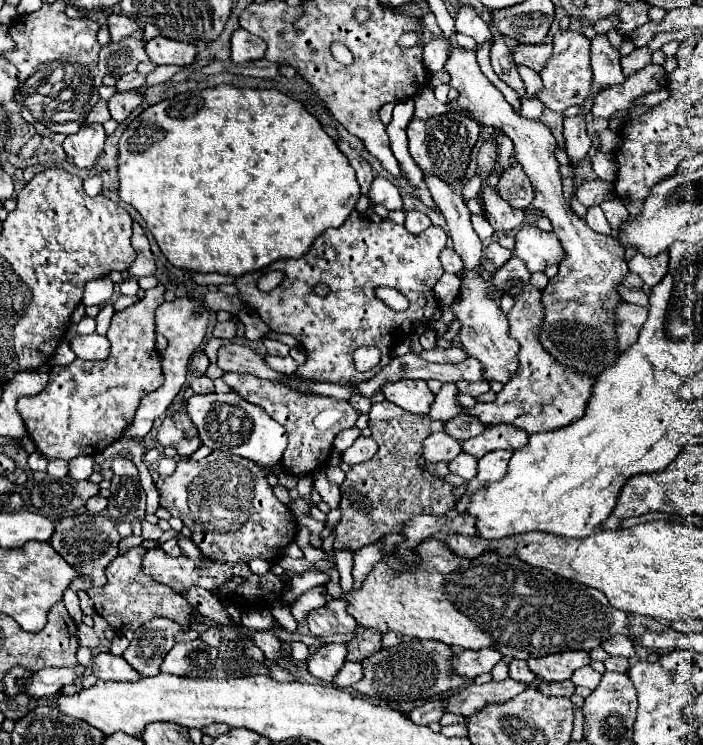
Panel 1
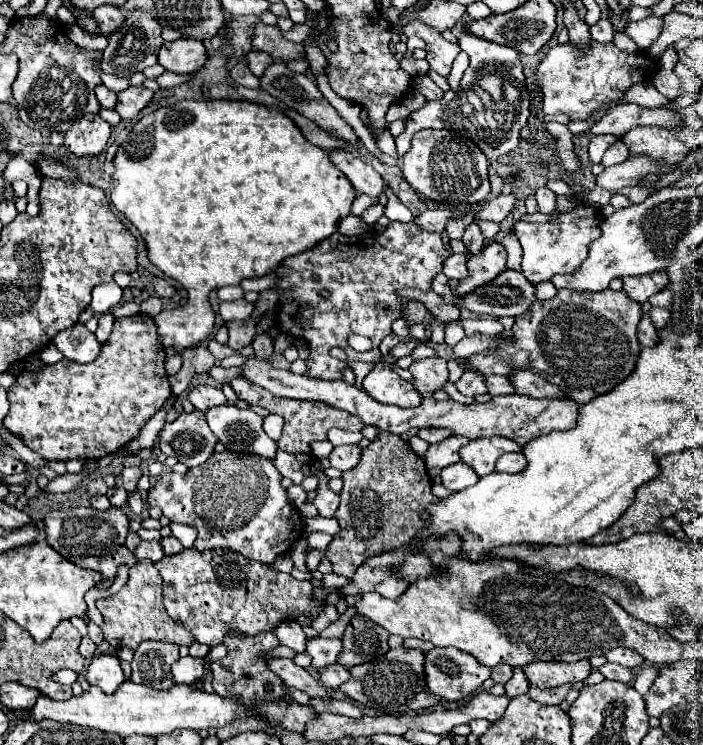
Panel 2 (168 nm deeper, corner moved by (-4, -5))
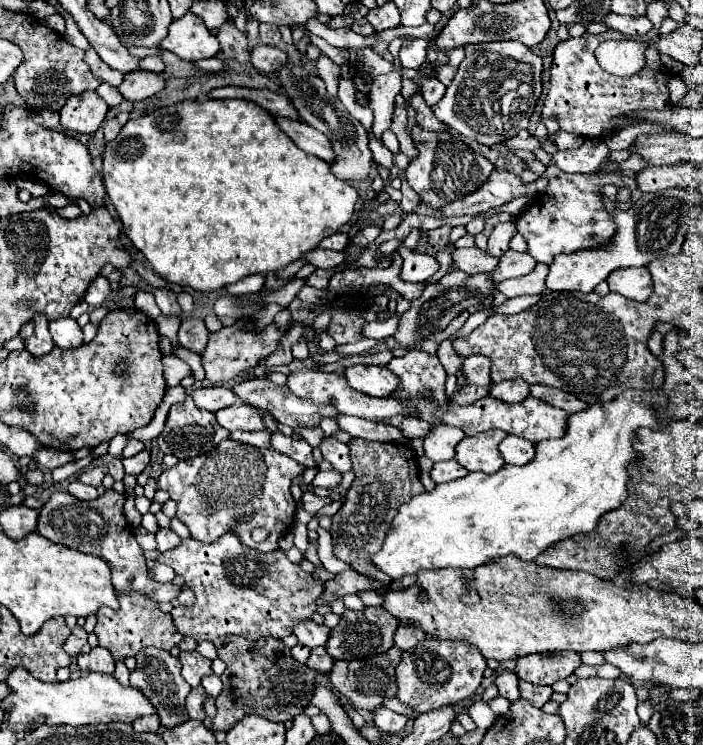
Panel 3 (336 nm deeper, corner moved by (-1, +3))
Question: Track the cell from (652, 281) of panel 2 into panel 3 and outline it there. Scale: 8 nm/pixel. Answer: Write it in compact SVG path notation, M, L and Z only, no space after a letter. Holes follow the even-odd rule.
M624 267L616 269L606 279L610 291L620 293L634 301L646 301L652 293L652 277L646 267Z

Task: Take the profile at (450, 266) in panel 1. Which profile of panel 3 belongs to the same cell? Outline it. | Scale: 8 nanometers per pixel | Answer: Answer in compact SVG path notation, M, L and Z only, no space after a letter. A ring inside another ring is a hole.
M478 247L456 249L452 253L452 259L454 259L454 267L468 273L468 275L492 273L496 269L496 265L498 265L498 257L492 257L490 253L478 249Z

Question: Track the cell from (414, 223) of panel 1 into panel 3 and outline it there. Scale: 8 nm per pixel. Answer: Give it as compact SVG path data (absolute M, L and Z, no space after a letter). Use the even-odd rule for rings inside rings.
M494 169L492 177L468 197L454 201L452 205L442 207L444 217L460 217L460 215L476 215L494 207L502 207L516 197L536 197L546 187L546 179L540 177L534 183L522 183L522 179L506 169Z

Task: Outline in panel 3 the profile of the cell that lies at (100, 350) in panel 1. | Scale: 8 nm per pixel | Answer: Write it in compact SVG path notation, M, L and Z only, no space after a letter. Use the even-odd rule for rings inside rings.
M70 317L50 321L48 331L52 335L54 345L60 347L60 349L74 349L74 347L82 345L82 329Z

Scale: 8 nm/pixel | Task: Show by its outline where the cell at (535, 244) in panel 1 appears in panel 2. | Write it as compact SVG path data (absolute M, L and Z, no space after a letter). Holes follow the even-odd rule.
M581 205L579 209L569 211L551 223L515 223L515 235L519 237L519 243L523 247L525 277L533 285L537 285L541 281L551 279L557 273L573 273L577 265L581 265L587 259L587 249L591 241L599 239L601 221L603 217L599 215L599 211Z

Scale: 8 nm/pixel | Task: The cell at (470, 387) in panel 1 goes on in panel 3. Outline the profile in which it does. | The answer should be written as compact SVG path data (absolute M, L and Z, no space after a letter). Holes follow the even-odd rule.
M470 355L464 359L464 375L468 385L490 385L490 359L486 355Z

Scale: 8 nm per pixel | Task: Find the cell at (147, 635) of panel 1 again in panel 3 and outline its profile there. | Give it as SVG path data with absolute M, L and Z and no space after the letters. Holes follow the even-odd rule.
M156 647L140 651L136 655L136 661L138 661L138 667L130 675L130 685L140 689L148 697L148 701L152 701L152 705L156 705L160 725L170 729L170 727L176 727L176 725L188 721L190 717L186 713L184 701L186 701L186 695L190 693L190 685L180 675L180 661L176 657L172 657L168 651L156 649Z

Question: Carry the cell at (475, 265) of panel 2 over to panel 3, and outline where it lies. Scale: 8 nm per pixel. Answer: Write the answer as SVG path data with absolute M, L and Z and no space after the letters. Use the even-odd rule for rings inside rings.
M500 223L492 229L492 235L488 239L488 253L492 253L494 257L502 257L508 251L508 243L510 239L516 235L516 223Z

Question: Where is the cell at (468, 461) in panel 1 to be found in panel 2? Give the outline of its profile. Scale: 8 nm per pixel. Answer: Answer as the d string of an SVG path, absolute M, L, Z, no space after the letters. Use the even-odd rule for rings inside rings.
M461 461L455 465L447 465L441 471L441 479L443 479L443 485L451 491L463 491L479 481L475 471L469 465L463 465Z

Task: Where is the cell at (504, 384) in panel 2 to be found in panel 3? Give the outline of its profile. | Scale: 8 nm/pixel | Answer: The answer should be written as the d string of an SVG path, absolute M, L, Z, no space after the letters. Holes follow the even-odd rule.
M508 379L502 383L492 383L492 397L506 403L520 403L530 395L530 385L520 379Z

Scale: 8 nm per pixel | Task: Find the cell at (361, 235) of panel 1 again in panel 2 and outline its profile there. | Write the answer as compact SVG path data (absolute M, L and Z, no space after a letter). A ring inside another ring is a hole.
M413 221L409 223L389 223L389 227L383 233L367 231L359 237L345 237L341 233L335 233L327 241L321 241L321 245L315 245L315 249L309 249L301 255L287 257L285 263L281 263L275 273L275 287L281 289L279 293L279 315L277 315L277 327L281 333L287 333L293 339L303 339L309 343L309 359L307 363L307 377L315 379L343 379L343 369L349 365L345 361L333 359L329 355L331 347L343 347L349 361L365 361L375 365L381 359L379 343L391 333L391 323L405 315L405 305L409 299L403 299L397 291L403 287L411 289L431 289L431 281L437 273L443 269L443 261L449 257L449 251L443 245L443 239L439 233L427 233L421 231ZM327 289L331 297L327 301L319 299L319 291ZM351 335L365 335L373 341L373 349L359 353L347 345L347 339Z

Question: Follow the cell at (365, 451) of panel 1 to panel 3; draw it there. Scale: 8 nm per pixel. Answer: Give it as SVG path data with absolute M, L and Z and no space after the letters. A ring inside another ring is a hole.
M324 439L320 443L320 449L322 449L322 455L324 459L340 473L346 473L352 469L352 461L350 461L350 455L348 455L348 445L346 443L340 443L336 439Z

